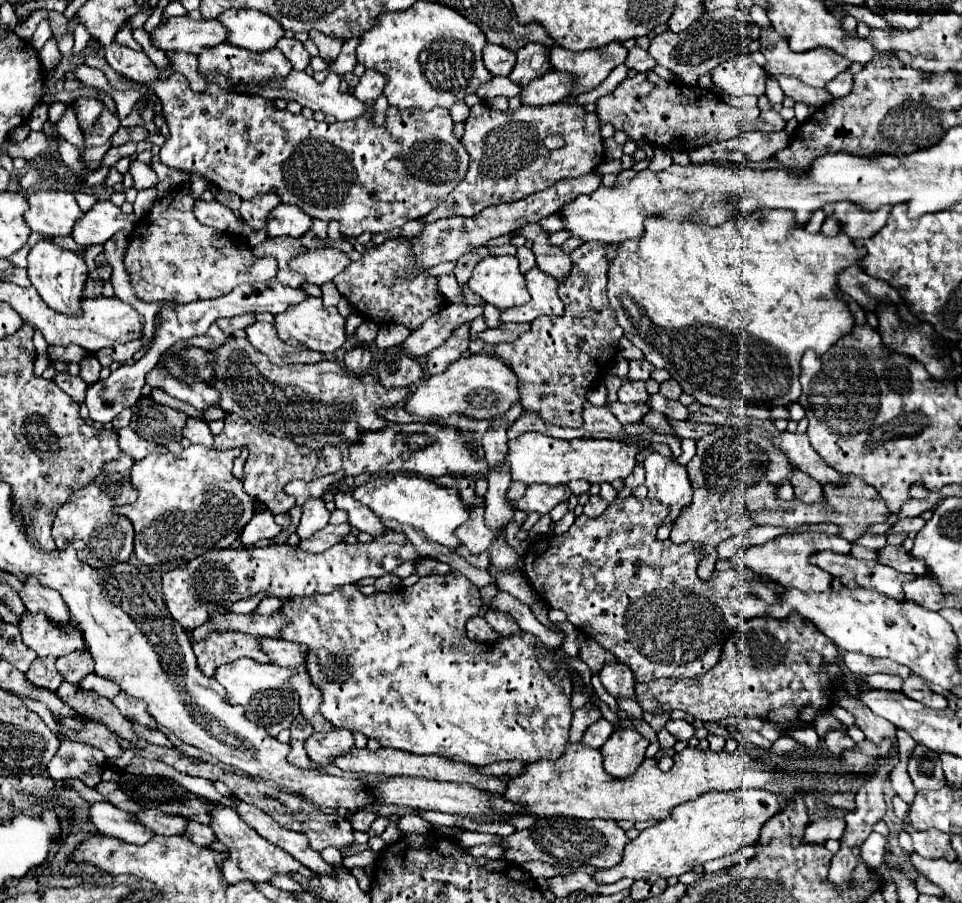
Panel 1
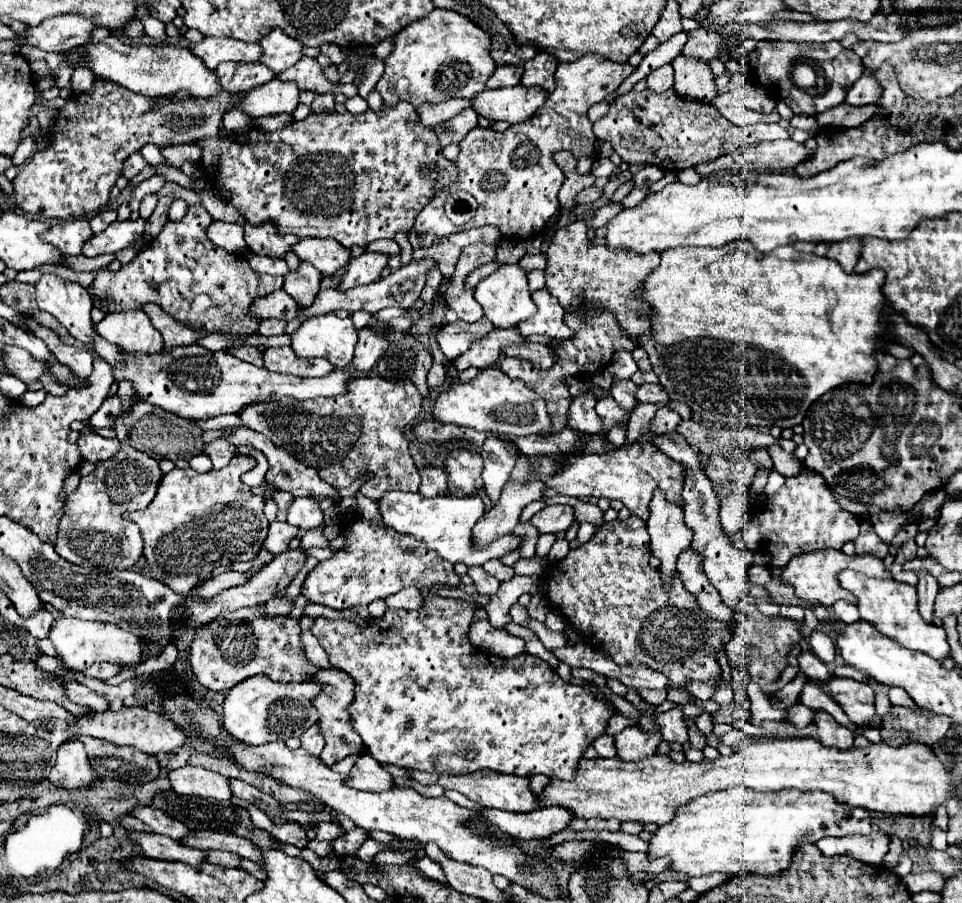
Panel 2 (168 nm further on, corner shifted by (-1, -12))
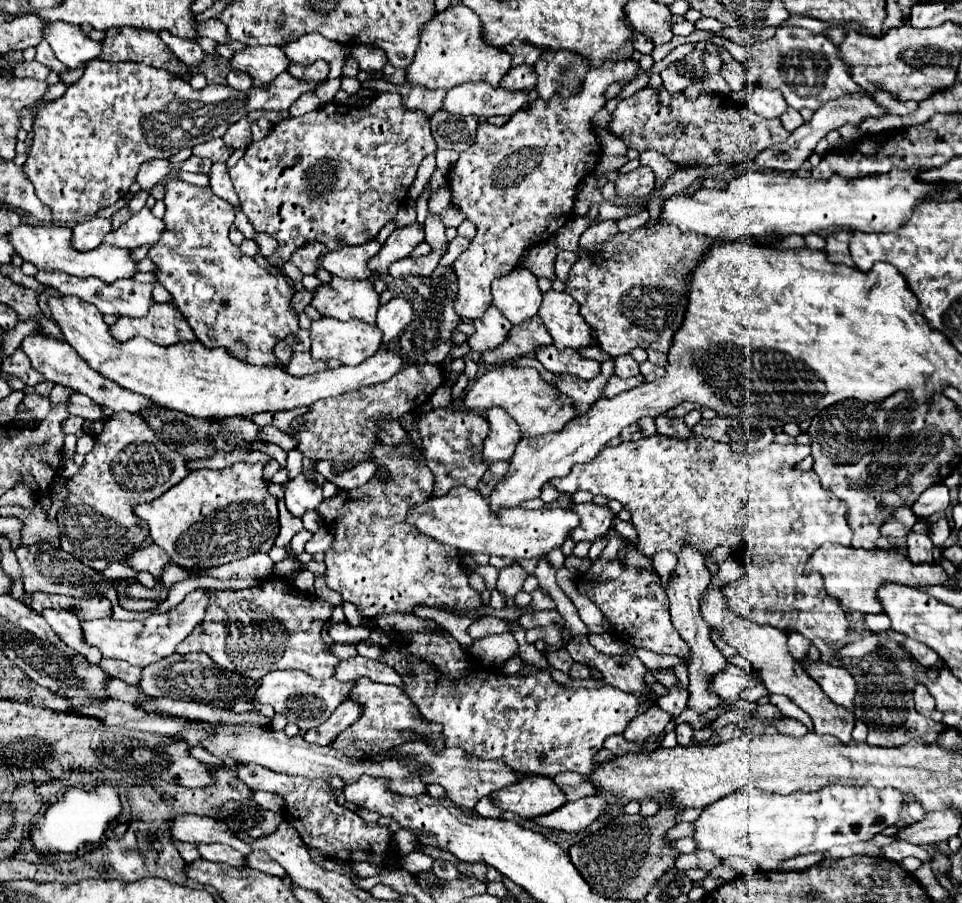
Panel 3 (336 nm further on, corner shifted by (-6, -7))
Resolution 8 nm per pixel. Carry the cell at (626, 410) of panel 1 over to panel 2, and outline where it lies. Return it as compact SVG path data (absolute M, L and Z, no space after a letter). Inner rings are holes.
M660 407L658 411L656 411L656 417L654 417L654 421L652 421L652 433L654 435L664 435L664 433L672 433L672 431L676 431L676 427L678 427L678 423L682 421L682 417L676 413L676 411L672 411L670 407Z

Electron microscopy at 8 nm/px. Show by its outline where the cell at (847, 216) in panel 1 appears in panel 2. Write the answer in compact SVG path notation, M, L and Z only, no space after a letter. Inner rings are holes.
M842 241L842 243L830 245L826 257L838 261L846 273L852 273L854 265L856 265L856 261L858 261L858 255L860 255L860 247L862 247L860 241L854 241L854 243Z

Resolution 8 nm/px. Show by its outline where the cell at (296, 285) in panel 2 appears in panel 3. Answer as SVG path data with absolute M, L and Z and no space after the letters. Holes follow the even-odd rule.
M333 276L329 284L321 284L313 292L311 306L323 316L337 320L359 318L375 324L379 294L369 280L341 280L339 276Z

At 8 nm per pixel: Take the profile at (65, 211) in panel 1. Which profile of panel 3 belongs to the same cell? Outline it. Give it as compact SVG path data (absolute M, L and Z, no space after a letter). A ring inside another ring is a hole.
M91 218L73 228L71 244L77 250L93 250L103 242L103 236L111 232L111 218Z

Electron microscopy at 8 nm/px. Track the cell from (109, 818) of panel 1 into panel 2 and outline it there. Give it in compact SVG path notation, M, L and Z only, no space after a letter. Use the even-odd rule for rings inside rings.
M128 831L132 841L140 845L146 857L150 859L166 859L166 861L182 861L188 865L200 865L206 861L206 851L192 849L180 841L174 841L164 835L150 835L150 833L134 833Z

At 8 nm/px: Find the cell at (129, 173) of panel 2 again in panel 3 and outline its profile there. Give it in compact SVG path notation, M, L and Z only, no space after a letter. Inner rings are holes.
M147 160L141 164L137 182L141 184L143 190L151 190L157 182L161 182L169 174L169 162L167 160Z

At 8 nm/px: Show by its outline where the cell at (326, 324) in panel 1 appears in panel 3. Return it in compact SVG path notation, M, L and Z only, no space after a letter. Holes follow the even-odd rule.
M319 318L317 322L311 322L311 356L315 360L329 360L337 358L341 364L361 364L369 356L373 356L381 348L381 330L373 324L365 324L361 320L335 320L335 318Z

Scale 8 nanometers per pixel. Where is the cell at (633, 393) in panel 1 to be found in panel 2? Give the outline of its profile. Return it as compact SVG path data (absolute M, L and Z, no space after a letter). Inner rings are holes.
M616 379L610 387L610 395L618 401L618 405L624 405L626 409L634 407L636 405L636 393L638 385L632 381L632 379Z

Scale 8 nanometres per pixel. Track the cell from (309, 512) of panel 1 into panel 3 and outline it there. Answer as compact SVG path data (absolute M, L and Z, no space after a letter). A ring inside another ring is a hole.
M299 474L297 478L291 478L283 486L285 486L287 510L297 518L301 518L309 510L317 510L317 506L323 502L321 486L311 482L311 478L305 476L305 474Z

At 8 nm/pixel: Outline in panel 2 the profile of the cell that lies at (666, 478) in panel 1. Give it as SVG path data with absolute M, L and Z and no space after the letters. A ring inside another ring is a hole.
M654 493L648 519L652 555L660 559L660 573L666 585L676 575L676 561L682 551L690 549L692 529L684 523L684 513L678 505L666 503L662 493Z

